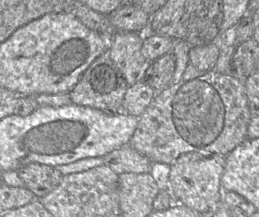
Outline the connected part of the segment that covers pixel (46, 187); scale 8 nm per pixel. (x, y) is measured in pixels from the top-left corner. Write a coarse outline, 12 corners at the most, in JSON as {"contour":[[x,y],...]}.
{"contour":[[31,163],[18,175],[41,200],[60,183],[56,167]]}

